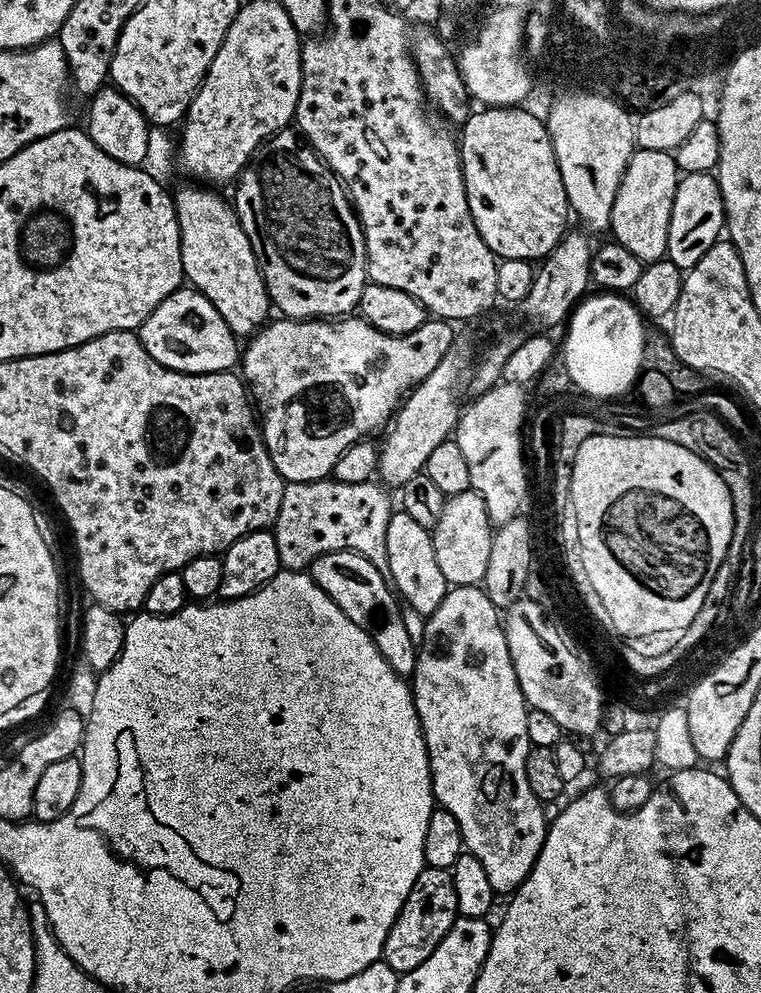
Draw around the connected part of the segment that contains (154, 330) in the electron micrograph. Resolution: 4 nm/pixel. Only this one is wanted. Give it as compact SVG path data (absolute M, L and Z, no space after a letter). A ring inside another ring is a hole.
M181 286L170 293L146 317L138 335L147 352L175 372L227 372L237 367L242 356L238 338L230 326L226 326L222 314L218 314L212 303L191 286Z

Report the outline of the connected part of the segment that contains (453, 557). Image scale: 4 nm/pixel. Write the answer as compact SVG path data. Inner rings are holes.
M469 490L447 497L442 506L442 518L438 518L438 526L430 531L434 542L434 559L442 569L442 578L446 578L449 586L461 588L467 584L479 585L486 574L486 565L490 563L494 531L486 502L482 502L480 495Z

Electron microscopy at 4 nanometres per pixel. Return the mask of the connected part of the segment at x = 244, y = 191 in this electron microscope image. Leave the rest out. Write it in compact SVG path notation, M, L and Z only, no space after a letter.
M295 131L275 132L256 151L234 181L234 207L246 238L254 250L269 301L277 313L293 320L343 318L359 305L365 284L369 283L366 246L360 220L348 198L348 189L320 155Z

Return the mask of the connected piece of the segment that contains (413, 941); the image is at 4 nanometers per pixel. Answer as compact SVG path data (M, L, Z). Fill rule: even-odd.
M424 867L418 878L414 878L414 886L410 886L410 894L406 894L406 902L402 902L396 921L386 934L382 959L398 974L414 970L414 966L422 966L422 962L426 962L426 958L434 954L438 942L446 938L457 918L458 894L454 894L451 871L446 868Z

